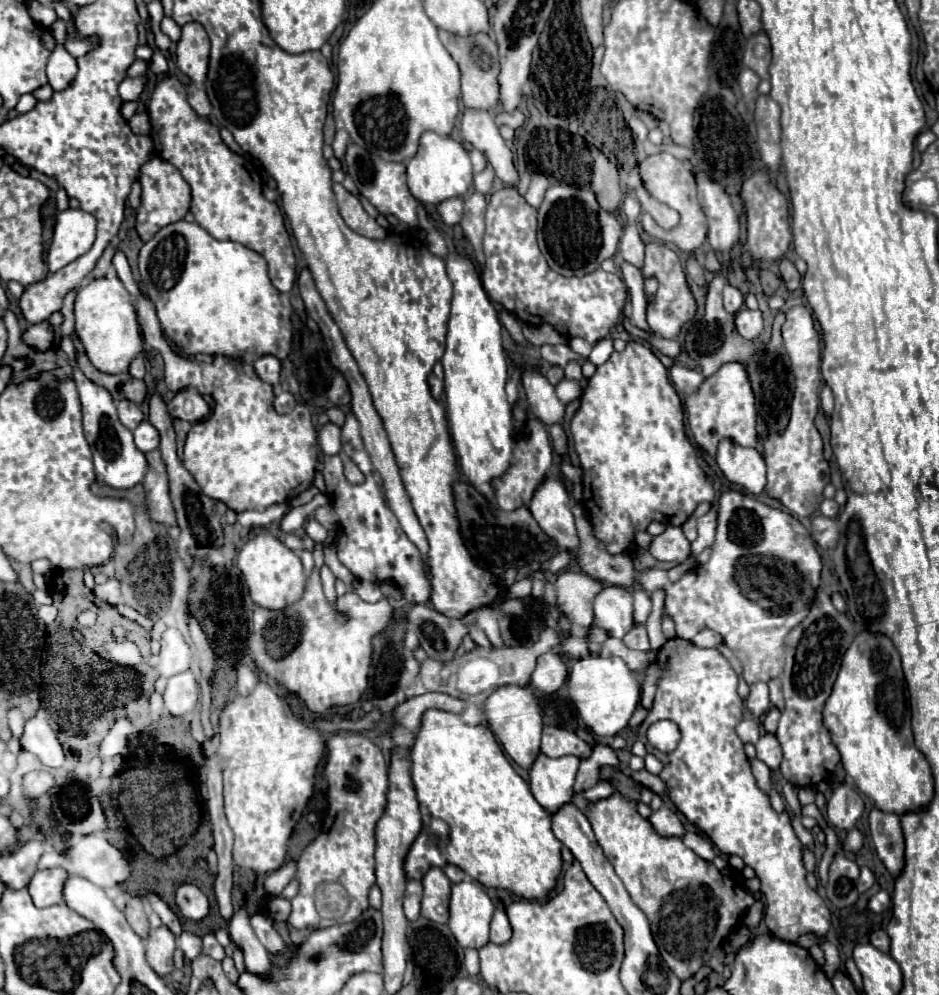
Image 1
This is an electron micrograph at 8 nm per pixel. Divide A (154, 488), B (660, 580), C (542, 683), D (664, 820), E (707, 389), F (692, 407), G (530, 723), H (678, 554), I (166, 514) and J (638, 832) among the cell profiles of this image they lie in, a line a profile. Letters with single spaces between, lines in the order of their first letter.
A I
B
C
D
E F
G
H
J

